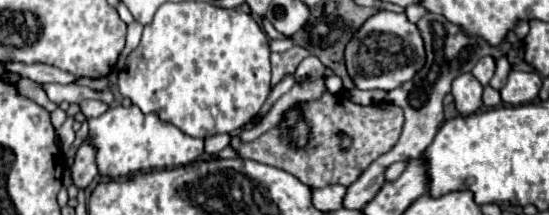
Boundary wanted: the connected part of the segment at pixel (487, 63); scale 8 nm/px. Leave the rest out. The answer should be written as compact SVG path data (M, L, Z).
M482 57L482 61L478 61L478 65L472 69L472 75L482 83L488 85L488 81L494 75L494 59L492 57Z

